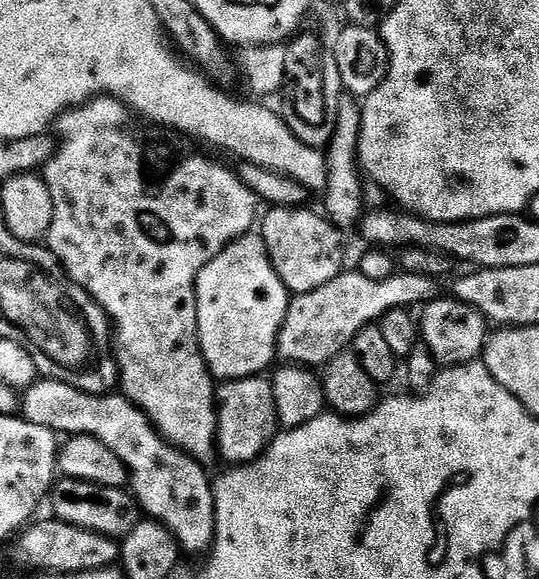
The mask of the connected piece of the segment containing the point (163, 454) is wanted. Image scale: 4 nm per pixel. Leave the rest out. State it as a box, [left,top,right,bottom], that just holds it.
[19,380,217,555]

